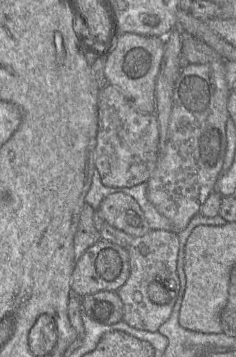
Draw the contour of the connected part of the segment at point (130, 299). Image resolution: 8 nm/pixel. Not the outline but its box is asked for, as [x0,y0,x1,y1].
[117,230,180,332]

